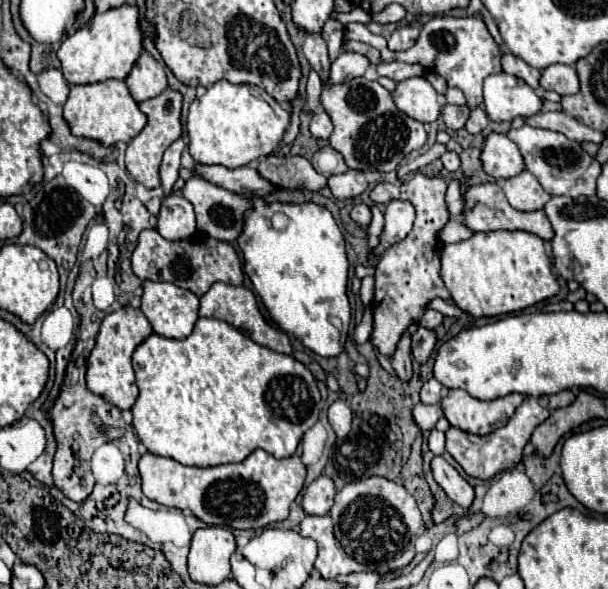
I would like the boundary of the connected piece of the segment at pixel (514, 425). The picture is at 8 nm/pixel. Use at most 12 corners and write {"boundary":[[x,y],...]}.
{"boundary":[[525,397],[485,437],[449,427],[447,451],[487,481],[521,461],[549,411]]}

